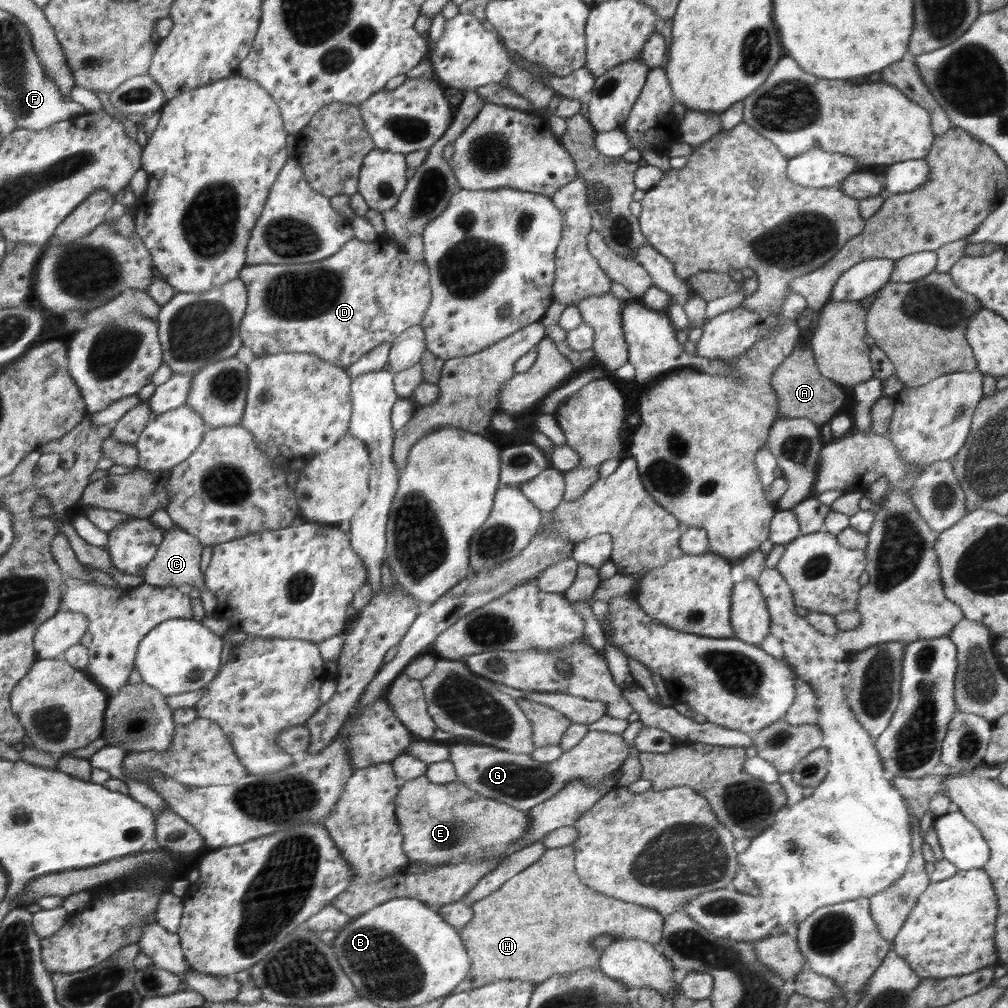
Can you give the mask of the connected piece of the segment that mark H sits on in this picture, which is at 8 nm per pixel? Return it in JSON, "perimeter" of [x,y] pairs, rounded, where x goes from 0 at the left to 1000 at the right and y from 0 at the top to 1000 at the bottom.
{"perimeter":[[[558,839],[554,841],[542,842],[538,850],[530,854],[526,859],[518,862],[512,869],[505,871],[502,875],[499,875],[493,882],[490,882],[485,888],[473,893],[466,897],[469,905],[469,911],[464,914],[462,919],[459,919],[454,923],[456,931],[459,933],[459,938],[467,950],[467,959],[465,966],[448,985],[455,985],[458,983],[466,983],[473,979],[483,978],[485,975],[492,973],[502,973],[514,971],[518,973],[528,973],[531,977],[541,974],[543,970],[550,968],[551,966],[565,966],[569,962],[575,962],[583,958],[591,958],[595,949],[598,947],[599,941],[592,941],[588,939],[588,933],[595,928],[604,927],[611,932],[615,931],[632,931],[633,933],[640,933],[647,937],[652,938],[655,935],[658,922],[658,910],[652,903],[635,899],[629,896],[619,895],[614,891],[604,890],[587,880],[580,878],[571,867],[569,859],[569,843],[567,839]]]}

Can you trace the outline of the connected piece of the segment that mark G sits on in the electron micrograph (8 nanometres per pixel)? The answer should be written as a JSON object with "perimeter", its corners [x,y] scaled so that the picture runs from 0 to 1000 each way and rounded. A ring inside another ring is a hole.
{"perimeter":[[[584,725],[572,740],[560,745],[550,756],[532,756],[527,748],[509,748],[475,738],[445,739],[444,755],[450,759],[453,776],[482,792],[489,792],[514,804],[525,805],[529,800],[555,787],[567,774],[577,774],[587,782],[595,780],[607,766],[616,764],[625,747],[624,743],[615,728]]]}

